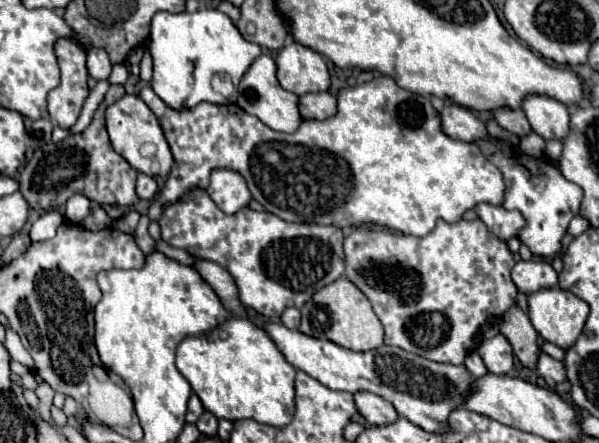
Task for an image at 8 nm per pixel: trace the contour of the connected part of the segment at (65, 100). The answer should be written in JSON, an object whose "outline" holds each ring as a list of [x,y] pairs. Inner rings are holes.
{"outline":[[[58,38],[54,52],[62,70],[62,82],[48,94],[48,114],[58,126],[68,130],[76,124],[82,104],[90,94],[86,50],[72,38]]]}

